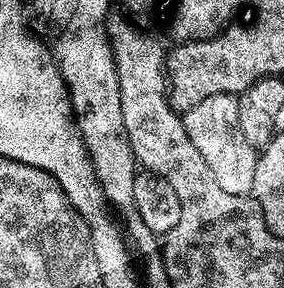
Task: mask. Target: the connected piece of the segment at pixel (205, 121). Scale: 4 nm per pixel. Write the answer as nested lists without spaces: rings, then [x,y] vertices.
[[[232,94],[208,96],[208,100],[200,100],[196,108],[185,111],[181,120],[184,132],[188,132],[188,140],[192,140],[192,144],[196,144],[196,149],[200,151],[200,156],[204,156],[204,162],[219,187],[224,192],[237,195],[250,194],[259,151],[254,150],[252,144],[244,140],[244,132],[240,132],[237,97]]]

